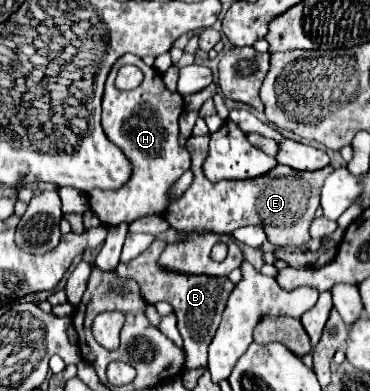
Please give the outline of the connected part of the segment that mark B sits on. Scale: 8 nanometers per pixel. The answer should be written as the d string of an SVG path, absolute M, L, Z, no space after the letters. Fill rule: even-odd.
M156 239L142 255L138 255L136 259L128 263L120 263L116 267L116 273L120 277L136 279L148 303L166 301L174 307L174 313L178 317L178 331L184 339L184 353L186 353L182 371L186 373L192 369L202 369L206 367L206 361L208 361L208 341L212 341L212 333L216 333L216 325L220 323L224 305L234 289L234 283L228 277L208 277L208 275L188 277L180 273L168 273L158 267L158 257L162 249L164 249L164 241Z

